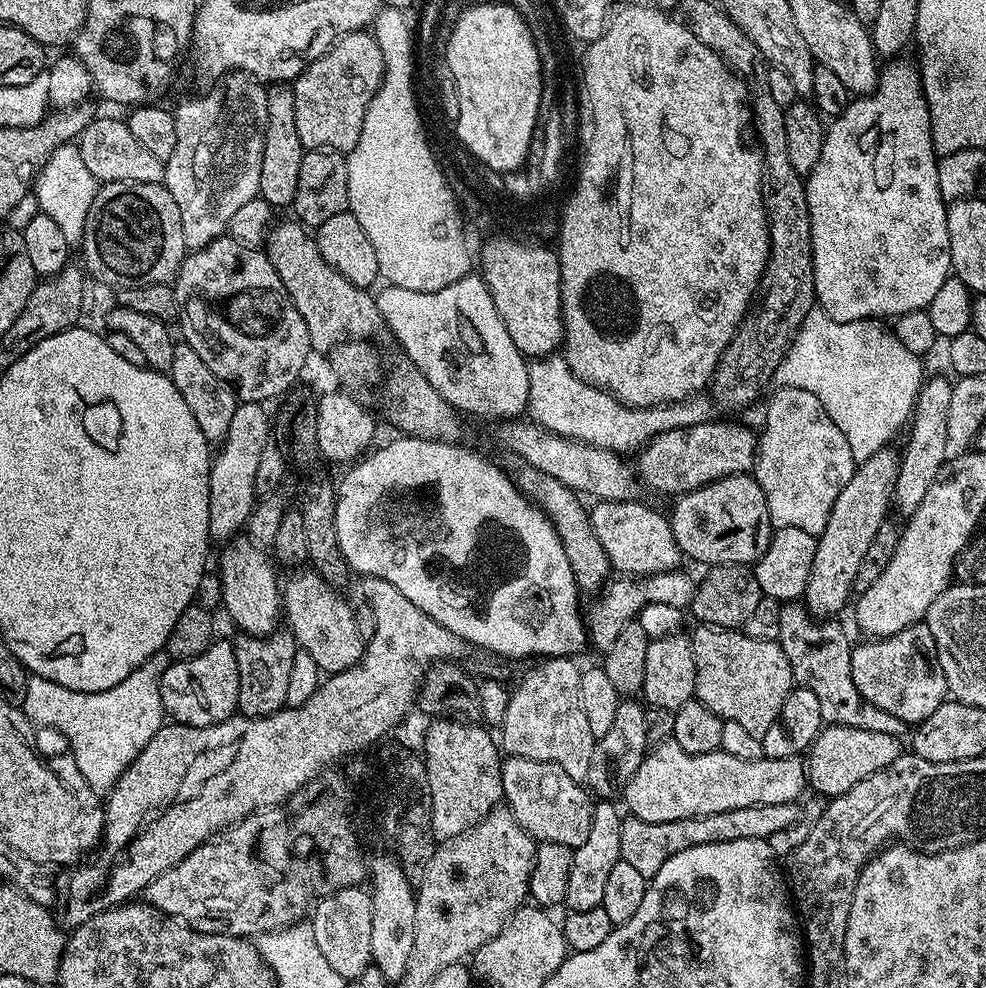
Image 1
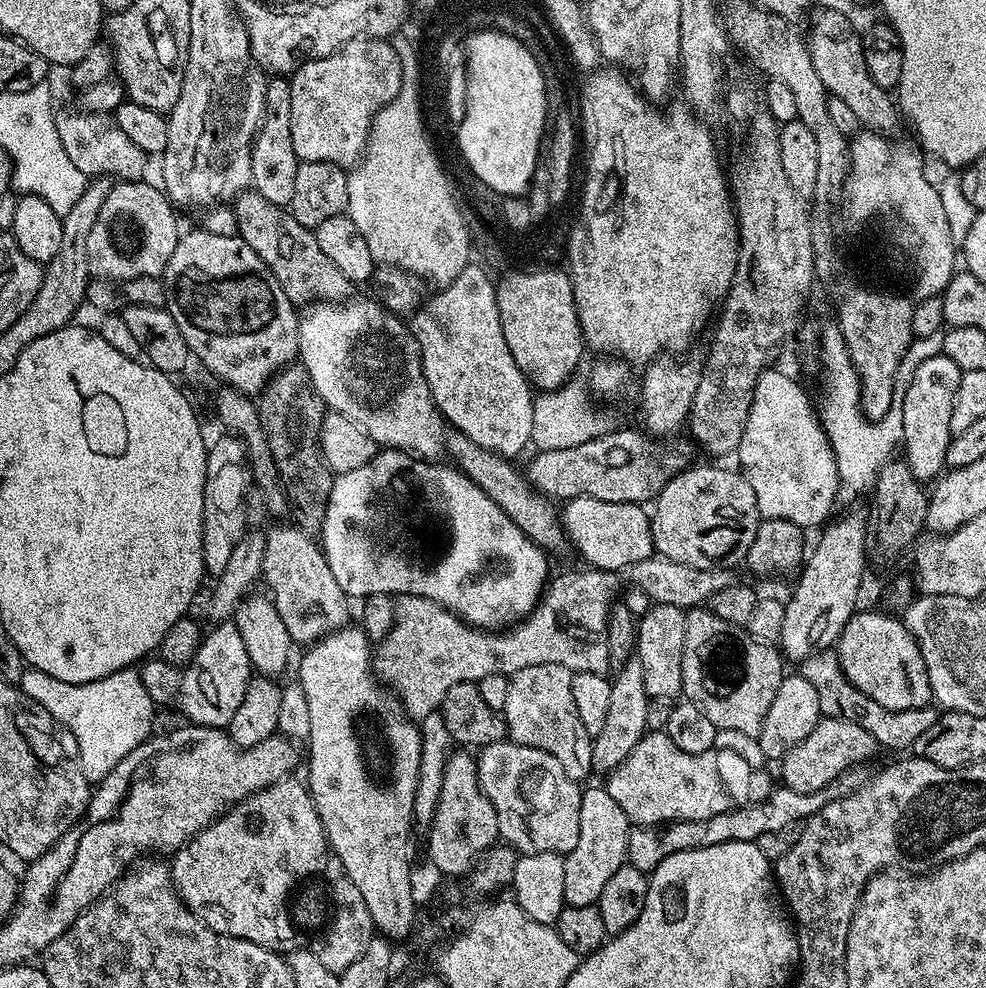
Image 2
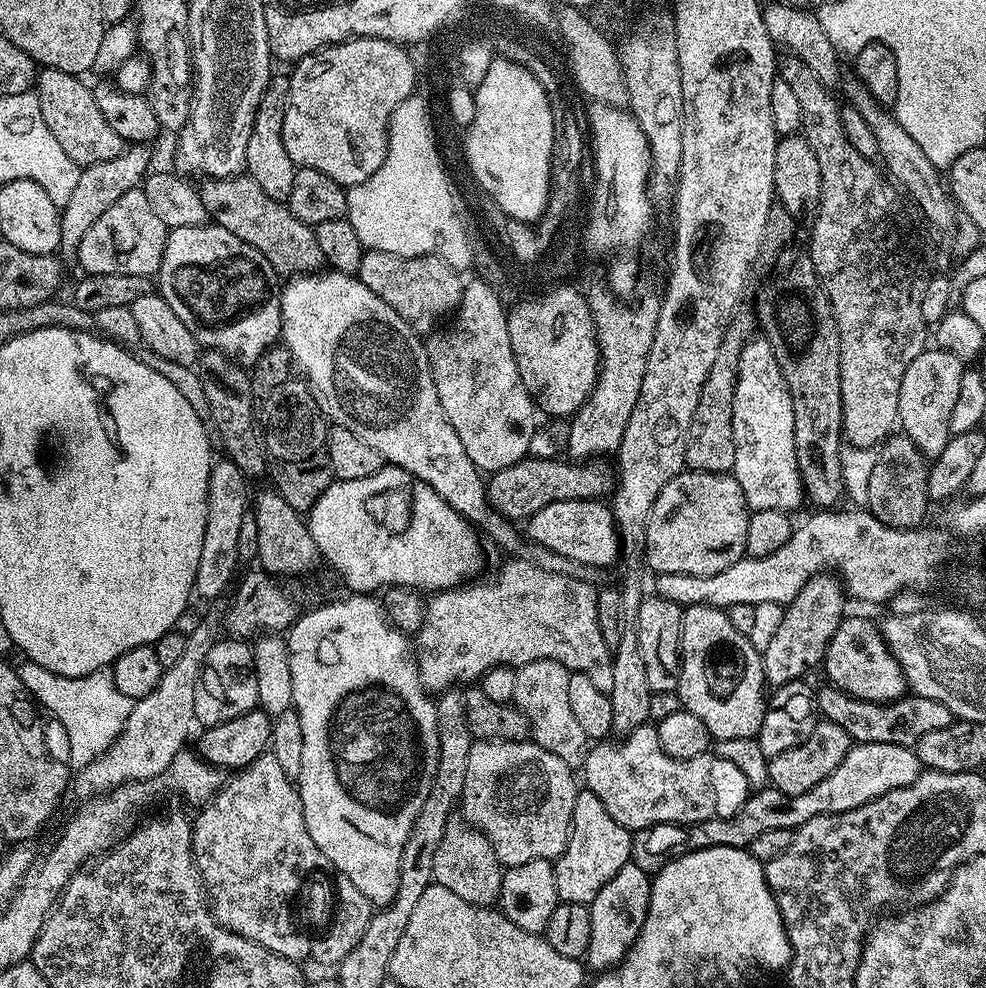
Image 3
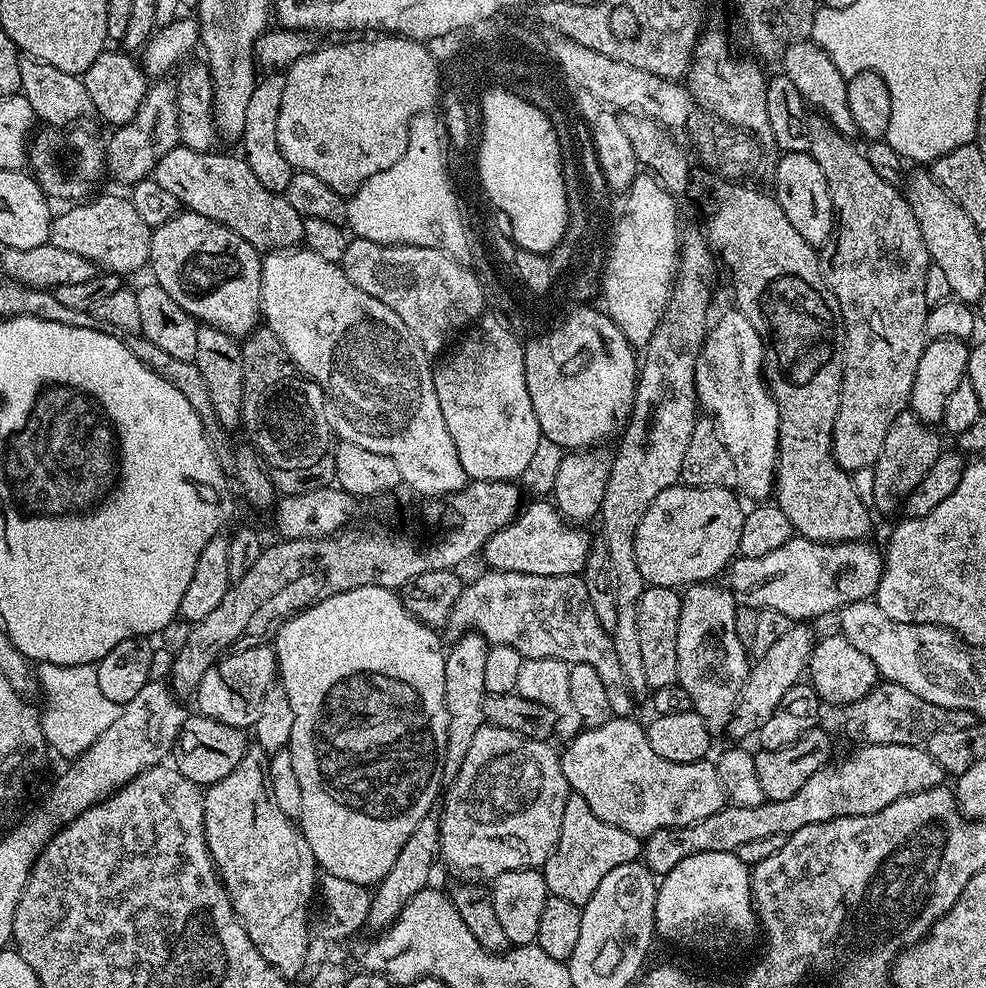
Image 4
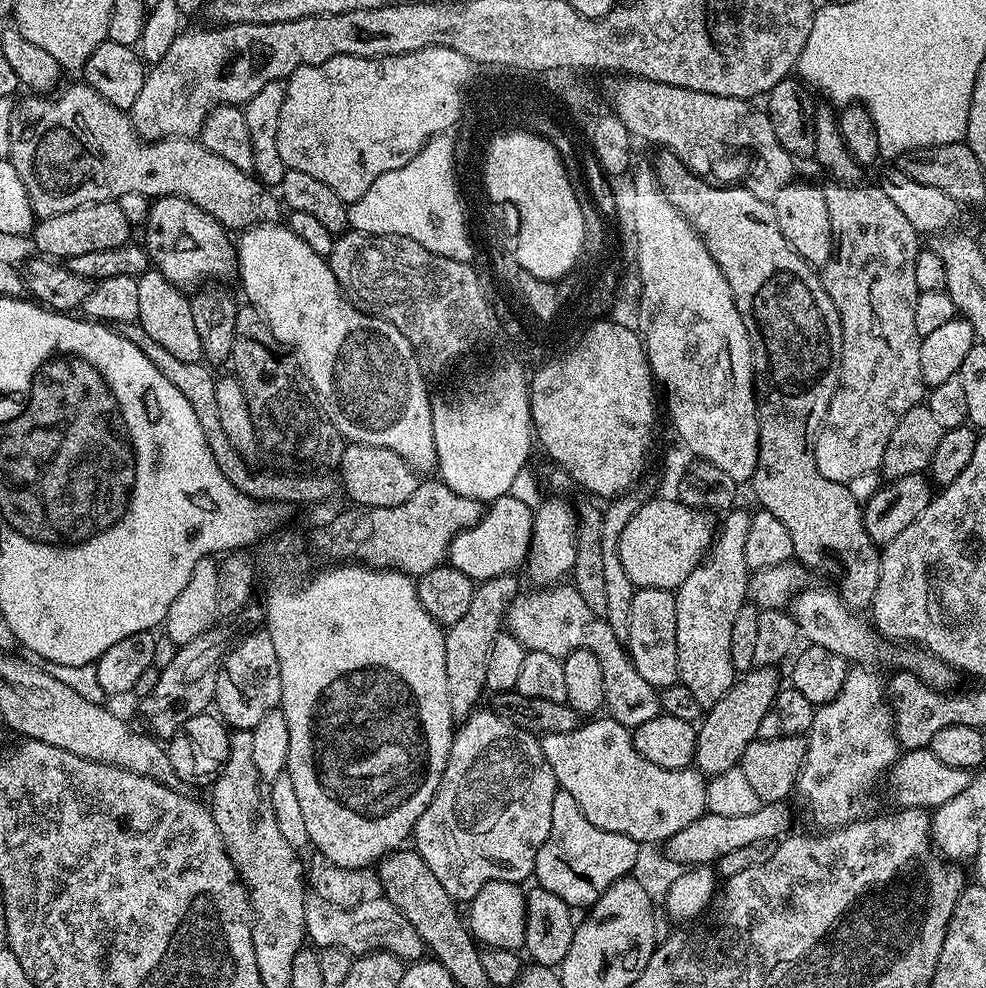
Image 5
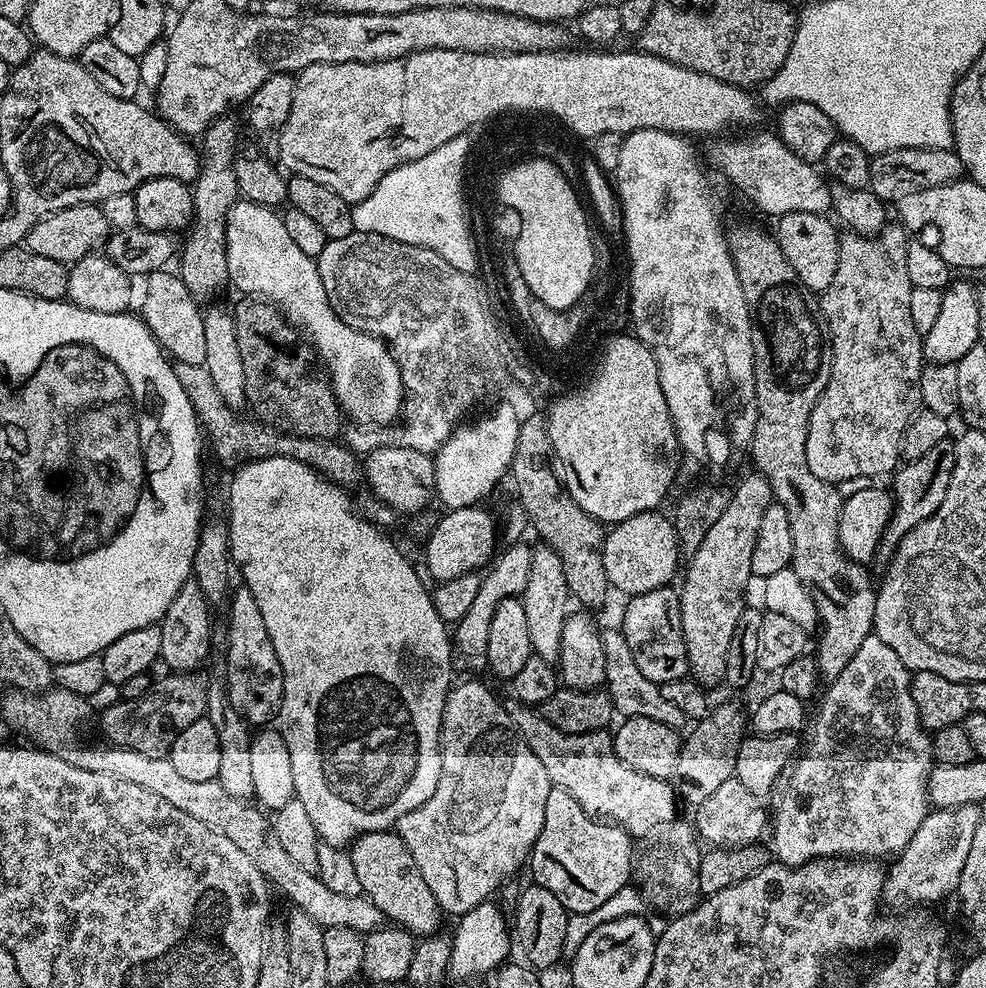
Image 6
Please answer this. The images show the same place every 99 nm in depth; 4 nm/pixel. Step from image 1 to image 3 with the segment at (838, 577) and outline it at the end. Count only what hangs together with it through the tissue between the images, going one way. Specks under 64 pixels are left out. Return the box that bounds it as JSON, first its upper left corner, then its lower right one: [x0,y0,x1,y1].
[762,574,846,689]

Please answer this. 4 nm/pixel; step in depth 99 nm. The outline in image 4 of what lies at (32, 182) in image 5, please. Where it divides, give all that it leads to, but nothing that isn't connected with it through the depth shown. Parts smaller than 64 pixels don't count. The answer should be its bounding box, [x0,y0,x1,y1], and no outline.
[27,126,304,250]

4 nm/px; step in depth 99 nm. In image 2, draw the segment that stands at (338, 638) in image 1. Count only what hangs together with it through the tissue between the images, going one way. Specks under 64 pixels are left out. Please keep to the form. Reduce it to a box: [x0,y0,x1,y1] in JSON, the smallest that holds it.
[262,523,350,646]

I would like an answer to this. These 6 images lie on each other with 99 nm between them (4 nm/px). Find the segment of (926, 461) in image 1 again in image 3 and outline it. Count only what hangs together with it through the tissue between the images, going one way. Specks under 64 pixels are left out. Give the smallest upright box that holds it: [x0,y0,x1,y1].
[898,346,965,458]

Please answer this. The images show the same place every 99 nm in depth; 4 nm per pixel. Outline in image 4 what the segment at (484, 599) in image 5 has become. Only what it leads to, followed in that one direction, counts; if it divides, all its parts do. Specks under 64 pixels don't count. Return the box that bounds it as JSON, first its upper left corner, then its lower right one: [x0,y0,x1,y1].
[444,630,489,782]

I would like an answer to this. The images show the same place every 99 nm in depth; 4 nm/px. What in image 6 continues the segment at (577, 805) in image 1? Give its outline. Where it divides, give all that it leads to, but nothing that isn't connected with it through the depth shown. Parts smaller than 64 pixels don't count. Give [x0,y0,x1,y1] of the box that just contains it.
[394,678,554,918]

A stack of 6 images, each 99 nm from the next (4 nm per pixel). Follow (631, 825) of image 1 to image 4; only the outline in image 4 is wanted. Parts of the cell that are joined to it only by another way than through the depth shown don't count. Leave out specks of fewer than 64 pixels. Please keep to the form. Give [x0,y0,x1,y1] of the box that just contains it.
[642,743,946,877]

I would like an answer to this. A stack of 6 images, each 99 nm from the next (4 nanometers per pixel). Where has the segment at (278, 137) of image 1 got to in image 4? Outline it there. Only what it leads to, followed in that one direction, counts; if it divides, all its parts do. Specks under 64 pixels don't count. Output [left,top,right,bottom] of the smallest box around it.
[238,70,294,194]

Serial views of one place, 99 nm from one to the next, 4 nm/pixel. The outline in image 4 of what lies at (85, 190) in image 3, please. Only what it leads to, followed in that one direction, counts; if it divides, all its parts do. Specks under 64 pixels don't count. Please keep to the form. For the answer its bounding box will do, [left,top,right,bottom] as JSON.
[104,78,180,186]

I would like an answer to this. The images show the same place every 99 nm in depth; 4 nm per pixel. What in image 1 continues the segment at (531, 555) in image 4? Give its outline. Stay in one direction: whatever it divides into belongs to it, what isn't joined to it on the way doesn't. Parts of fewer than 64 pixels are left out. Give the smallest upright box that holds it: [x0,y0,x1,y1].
[590,499,682,576]

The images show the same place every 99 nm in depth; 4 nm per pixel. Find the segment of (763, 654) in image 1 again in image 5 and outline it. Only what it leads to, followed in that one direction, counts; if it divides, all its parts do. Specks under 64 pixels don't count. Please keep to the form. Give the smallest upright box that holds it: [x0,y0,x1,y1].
[675,510,752,710]

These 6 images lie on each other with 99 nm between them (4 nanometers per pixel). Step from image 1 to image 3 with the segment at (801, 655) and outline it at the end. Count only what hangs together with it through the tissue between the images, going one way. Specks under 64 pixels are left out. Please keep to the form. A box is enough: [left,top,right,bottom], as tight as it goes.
[816,686,954,748]

